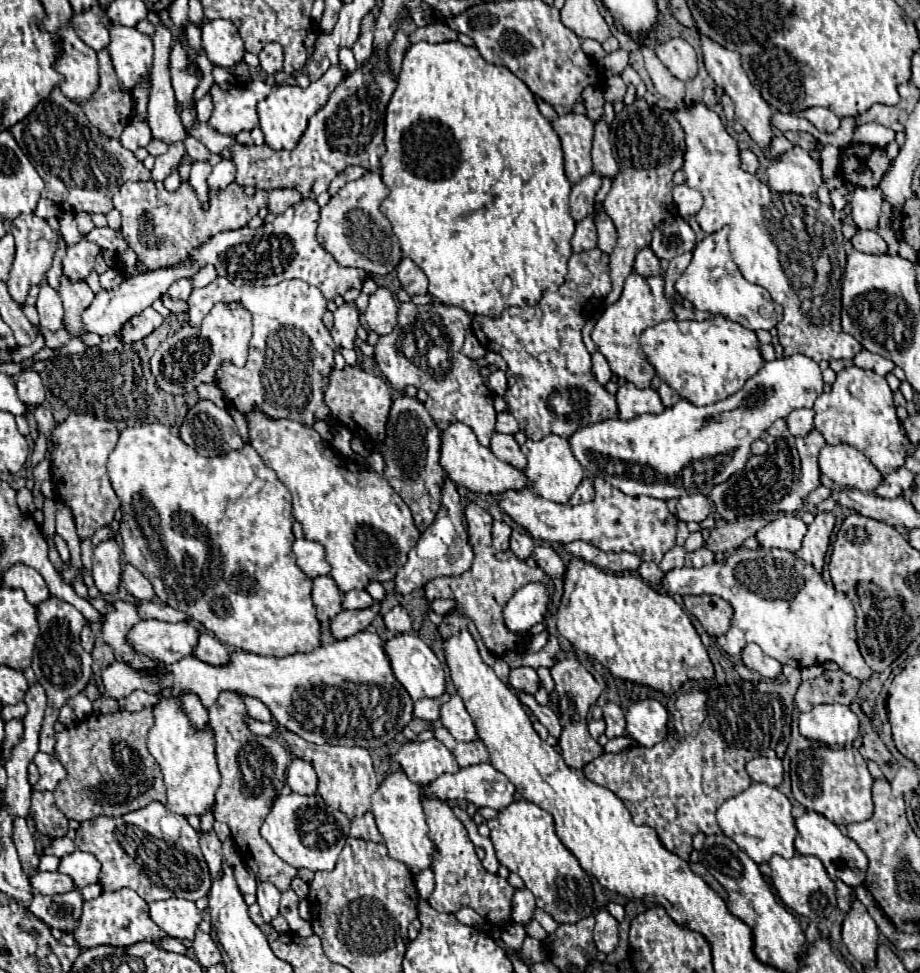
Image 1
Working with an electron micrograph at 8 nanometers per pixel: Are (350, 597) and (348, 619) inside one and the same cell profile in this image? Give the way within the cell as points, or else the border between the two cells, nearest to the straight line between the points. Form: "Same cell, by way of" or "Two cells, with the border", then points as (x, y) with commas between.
Two cells, with the border (343, 609), (364, 609), (368, 606), (372, 606), (372, 604), (375, 601)

